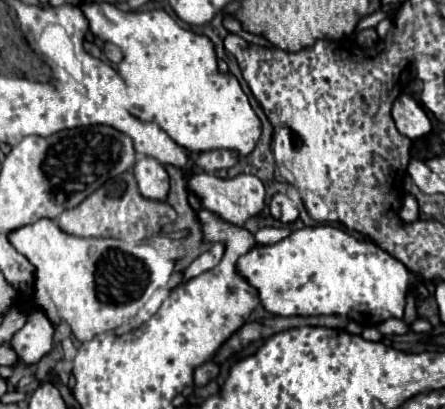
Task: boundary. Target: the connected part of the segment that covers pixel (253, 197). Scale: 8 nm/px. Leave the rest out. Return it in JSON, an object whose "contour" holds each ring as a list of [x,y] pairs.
{"contour":[[[195,173],[189,177],[187,187],[201,199],[201,205],[205,209],[213,211],[217,217],[233,225],[245,225],[245,221],[257,217],[265,209],[265,185],[255,175],[237,175],[233,179],[221,179],[211,173]]]}

